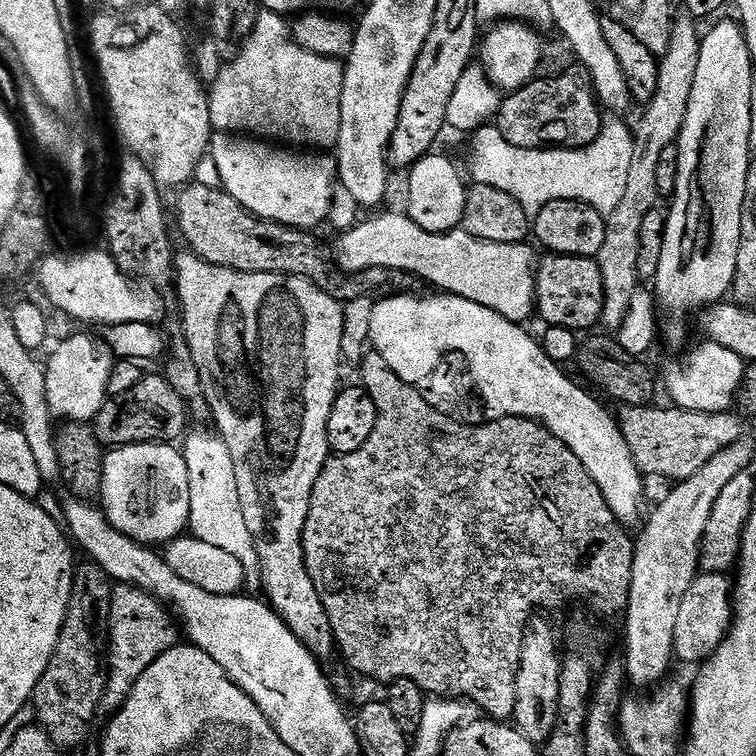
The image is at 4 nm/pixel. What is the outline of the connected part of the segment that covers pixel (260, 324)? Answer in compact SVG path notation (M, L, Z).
M191 250L177 255L174 260L174 285L180 291L180 304L184 307L184 332L182 338L192 351L192 360L198 366L204 397L208 399L211 419L216 419L218 436L230 450L234 460L235 477L238 482L238 493L242 502L242 511L246 516L247 529L253 534L257 546L258 562L263 595L273 611L280 616L282 622L293 631L293 634L304 643L317 658L324 658L334 652L332 623L314 590L310 574L304 561L304 527L310 510L310 498L314 490L314 482L318 482L318 474L322 474L322 466L330 458L328 446L328 423L332 403L336 401L337 392L341 391L340 364L342 365L342 334L344 333L344 304L335 300L326 290L322 290L305 276L287 276L286 274L250 274L235 272L222 266L214 266L206 262Z

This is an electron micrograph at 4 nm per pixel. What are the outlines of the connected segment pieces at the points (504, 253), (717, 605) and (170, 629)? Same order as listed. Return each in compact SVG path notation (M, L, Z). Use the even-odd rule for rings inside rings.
M403 211L400 212L388 212L385 216L380 216L377 220L365 219L363 222L357 223L355 228L343 233L339 237L340 241L336 244L336 256L334 252L334 260L338 265L341 272L345 274L359 274L366 270L370 270L371 267L386 267L392 269L392 271L404 271L409 272L410 275L414 275L420 278L425 285L433 284L433 289L439 290L441 293L450 296L461 296L466 298L470 302L478 302L478 306L486 306L490 310L494 310L498 314L502 314L502 318L506 318L510 322L514 322L518 325L523 325L524 320L528 320L537 311L536 306L536 269L538 267L537 257L532 257L532 252L528 249L527 243L522 244L499 244L498 242L486 242L485 240L475 240L469 232L463 230L457 230L454 232L431 232L430 230L422 230L422 226L418 226L412 219L409 218Z
M705 573L697 575L696 581L686 590L686 598L682 598L682 606L678 610L678 622L674 625L675 659L684 664L699 666L710 659L718 650L732 627L734 615L733 581L727 575Z
M117 583L112 589L108 623L108 681L102 694L100 712L114 714L126 702L130 690L163 652L181 643L182 632L171 611L152 594L134 585Z

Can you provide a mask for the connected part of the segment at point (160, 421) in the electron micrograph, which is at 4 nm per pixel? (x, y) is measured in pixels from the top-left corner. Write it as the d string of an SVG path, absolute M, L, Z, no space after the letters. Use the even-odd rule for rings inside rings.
M163 375L148 376L133 388L126 389L121 396L114 396L105 399L94 421L96 437L101 444L127 446L133 442L176 442L180 435L179 440L185 435L184 419L189 419L190 413L184 399L169 388Z

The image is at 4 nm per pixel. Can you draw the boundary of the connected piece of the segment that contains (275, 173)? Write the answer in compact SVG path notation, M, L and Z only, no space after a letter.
M216 134L210 145L210 158L218 166L224 191L229 192L253 216L275 224L284 224L288 228L305 230L316 230L320 223L323 225L327 221L332 195L338 187L336 162L331 155L305 154L259 138L245 138L240 134Z

